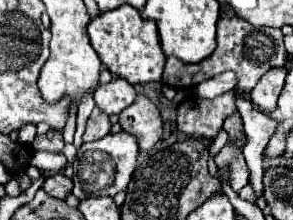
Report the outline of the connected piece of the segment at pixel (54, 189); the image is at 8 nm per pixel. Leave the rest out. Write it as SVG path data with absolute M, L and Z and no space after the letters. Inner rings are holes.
M57 173L57 175L51 175L45 179L43 189L55 199L65 199L73 189L73 181L69 177L65 177L63 173Z

